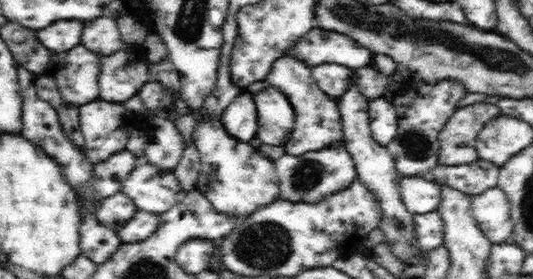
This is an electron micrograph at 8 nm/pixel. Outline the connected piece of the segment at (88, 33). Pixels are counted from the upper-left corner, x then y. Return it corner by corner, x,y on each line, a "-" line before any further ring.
98,17
86,23
80,35
80,44
86,50
99,56
109,56
114,52
127,49
127,44
122,40
116,21
110,17

